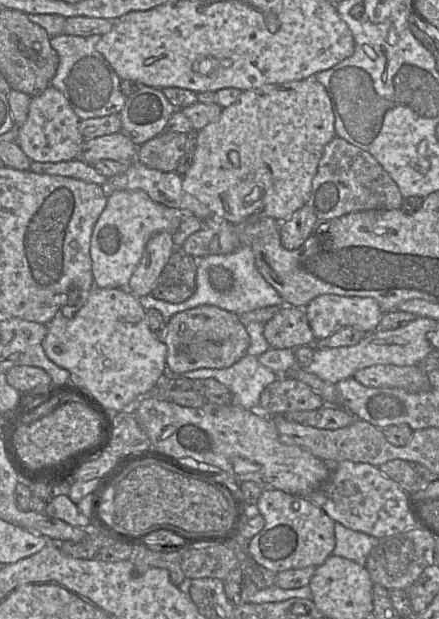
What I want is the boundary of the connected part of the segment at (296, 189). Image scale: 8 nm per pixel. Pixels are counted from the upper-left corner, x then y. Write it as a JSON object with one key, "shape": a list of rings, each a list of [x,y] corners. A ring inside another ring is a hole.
{"shape":[[[315,78],[243,91],[232,105],[223,108],[217,120],[197,132],[193,164],[182,176],[182,188],[207,206],[214,217],[231,224],[264,218],[281,223],[308,202],[323,150],[336,137],[334,122],[330,98]],[[231,151],[240,155],[238,167],[229,161]]]}

